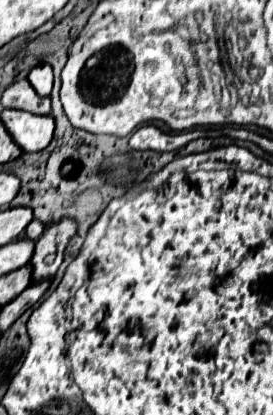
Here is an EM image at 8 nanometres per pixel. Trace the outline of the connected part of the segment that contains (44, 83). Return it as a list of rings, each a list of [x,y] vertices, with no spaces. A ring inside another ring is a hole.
[[[37,64],[27,80],[31,82],[31,86],[35,88],[35,92],[43,94],[43,96],[49,96],[51,94],[51,88],[53,88],[53,70],[49,64]]]

